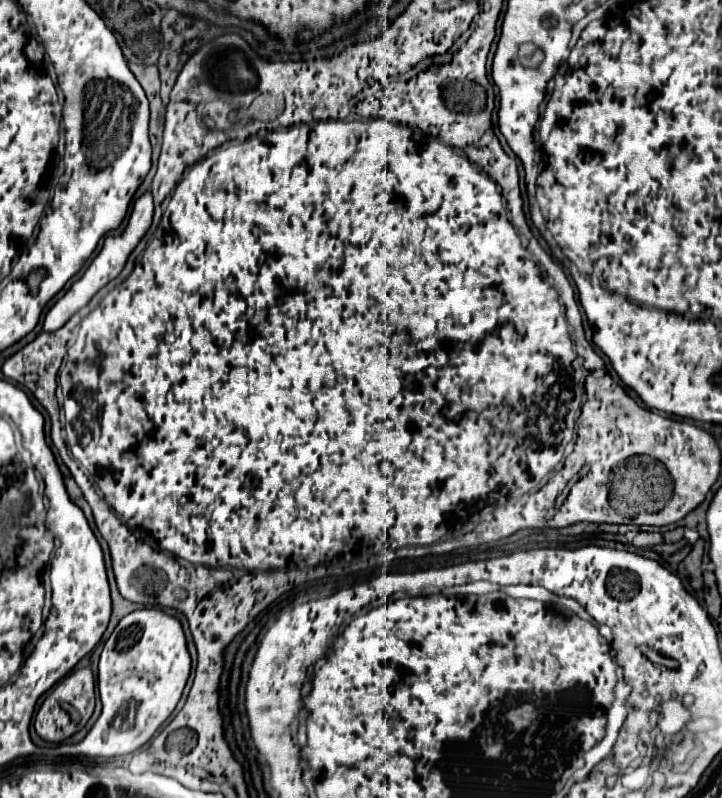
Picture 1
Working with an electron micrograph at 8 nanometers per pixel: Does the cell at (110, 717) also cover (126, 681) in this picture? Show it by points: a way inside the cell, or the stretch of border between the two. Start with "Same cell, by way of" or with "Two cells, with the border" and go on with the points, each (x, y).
Same cell, by way of (109, 716), (123, 695)

